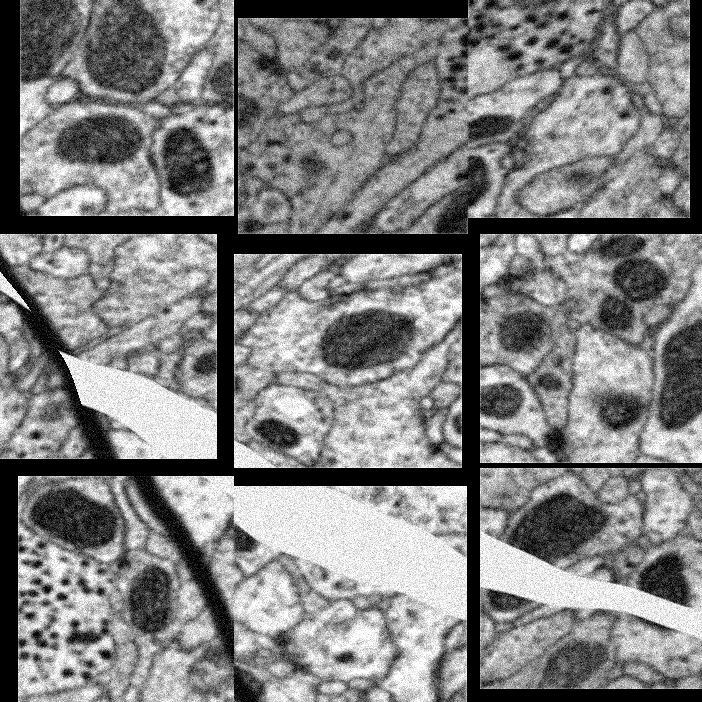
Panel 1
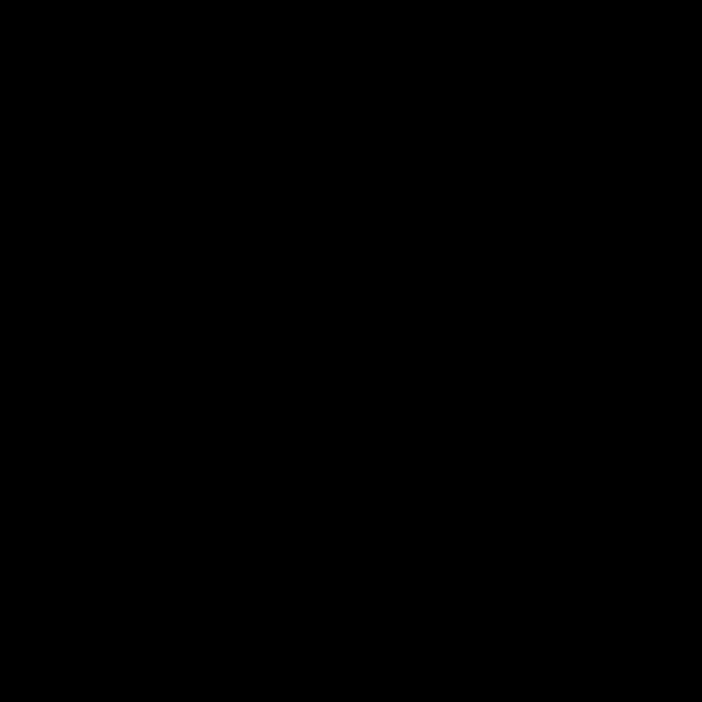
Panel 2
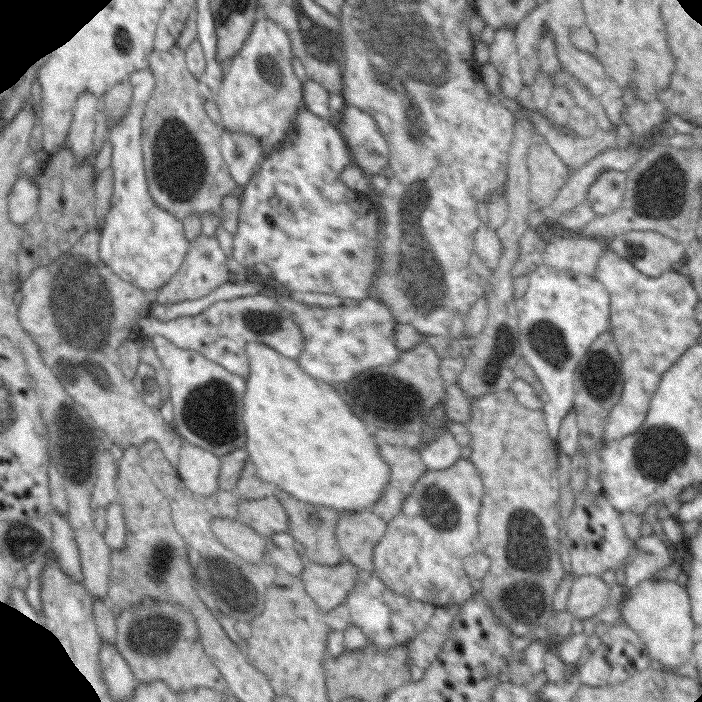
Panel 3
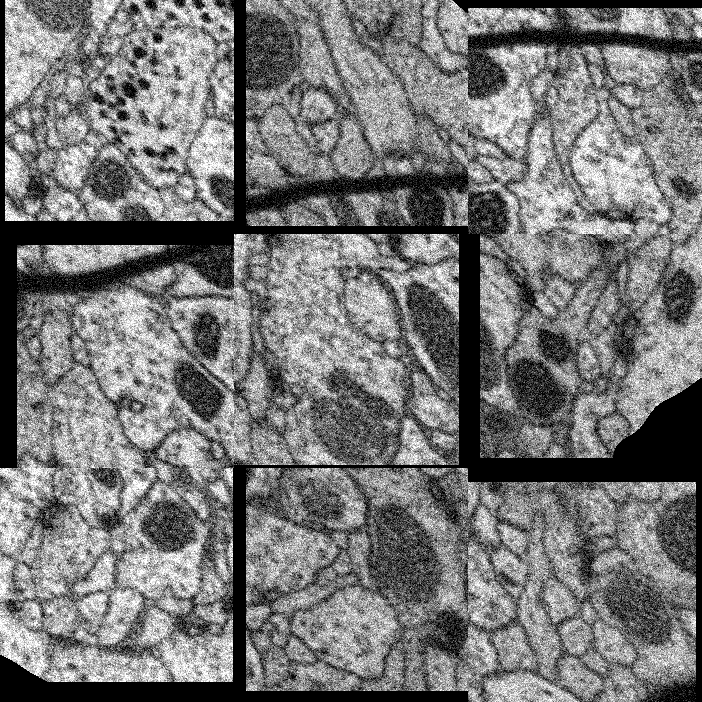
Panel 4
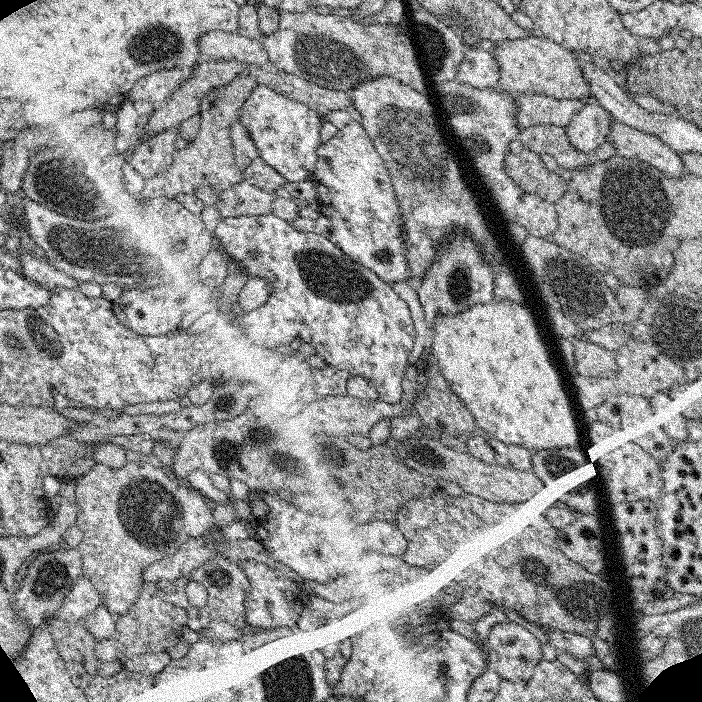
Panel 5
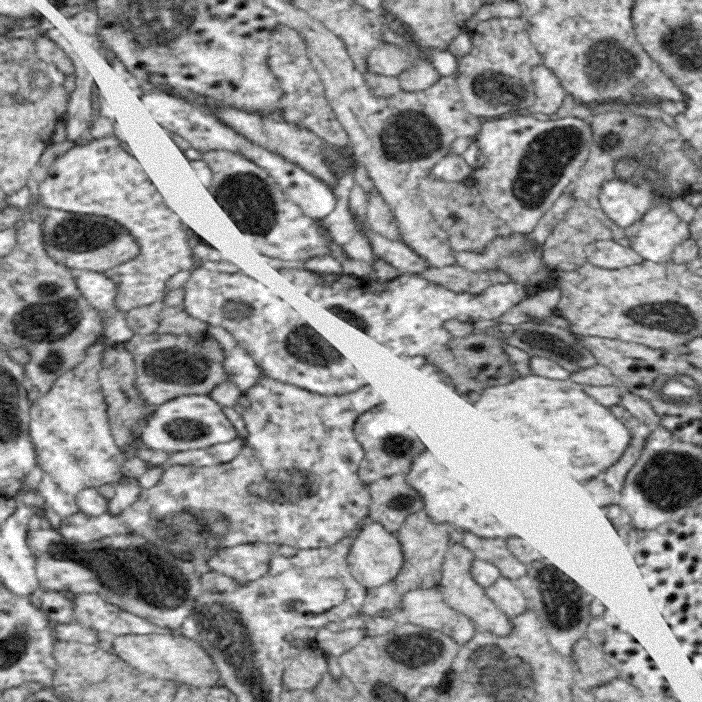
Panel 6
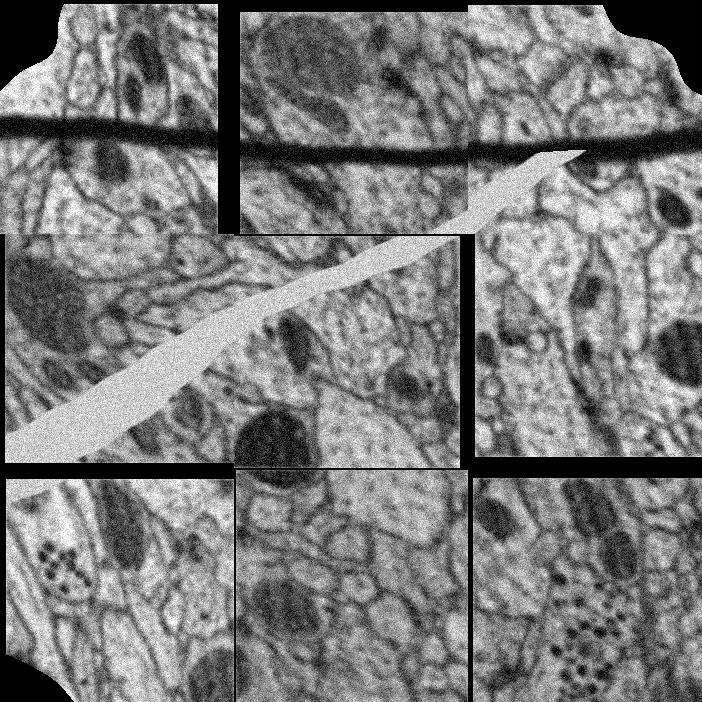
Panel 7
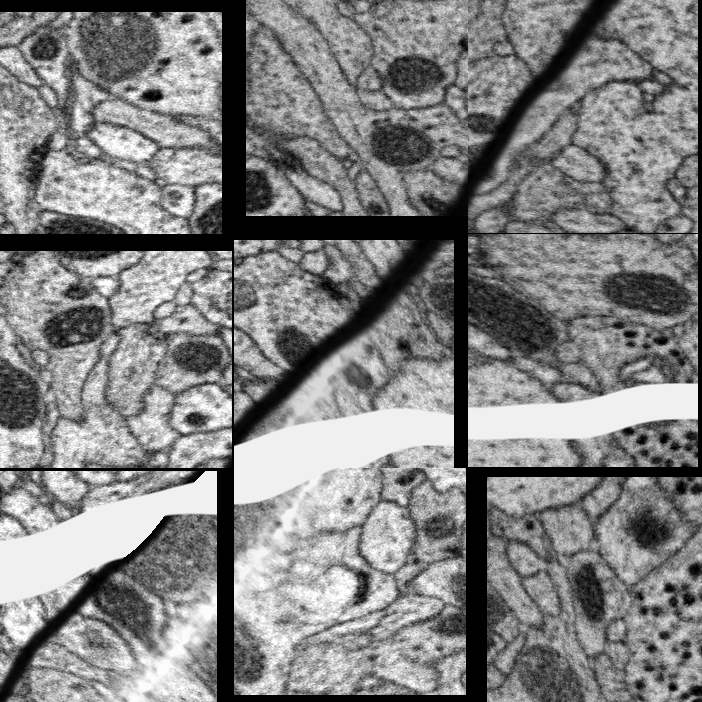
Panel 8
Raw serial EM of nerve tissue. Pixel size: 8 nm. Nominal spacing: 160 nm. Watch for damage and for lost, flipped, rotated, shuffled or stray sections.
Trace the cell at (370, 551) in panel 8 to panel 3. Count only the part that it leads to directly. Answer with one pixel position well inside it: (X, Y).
(198, 470)

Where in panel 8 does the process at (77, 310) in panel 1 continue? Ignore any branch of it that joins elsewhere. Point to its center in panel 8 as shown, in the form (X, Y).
(629, 276)

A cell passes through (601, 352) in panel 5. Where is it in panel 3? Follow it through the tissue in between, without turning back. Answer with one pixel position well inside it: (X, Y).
(329, 587)

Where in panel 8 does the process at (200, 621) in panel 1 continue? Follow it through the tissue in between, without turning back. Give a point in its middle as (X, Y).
(506, 582)

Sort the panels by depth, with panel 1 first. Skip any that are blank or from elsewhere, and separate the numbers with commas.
1, 6, 8, 5, 4, 7, 3

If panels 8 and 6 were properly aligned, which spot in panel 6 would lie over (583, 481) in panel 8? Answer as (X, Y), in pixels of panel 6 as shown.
(594, 448)

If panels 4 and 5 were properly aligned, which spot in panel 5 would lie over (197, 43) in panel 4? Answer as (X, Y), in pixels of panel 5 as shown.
(661, 508)

